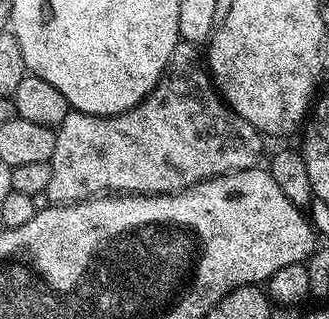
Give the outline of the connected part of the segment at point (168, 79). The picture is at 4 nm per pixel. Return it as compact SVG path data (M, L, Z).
M181 41L170 53L170 61L164 70L164 76L154 85L154 89L146 98L137 105L130 108L129 111L123 111L117 115L91 115L81 111L69 110L68 115L55 128L56 133L56 152L52 154L50 160L52 165L52 176L50 185L46 192L46 199L49 204L63 205L66 203L78 203L82 199L90 199L99 196L101 193L135 193L137 195L170 195L173 191L185 191L187 187L193 187L194 184L200 183L203 179L213 179L219 175L225 175L232 168L237 167L240 171L246 171L251 167L257 166L261 162L260 154L264 151L265 140L259 131L254 129L238 113L234 113L232 108L224 102L219 91L216 90L211 74L206 70L205 60L202 58L202 51L195 43L185 43Z

